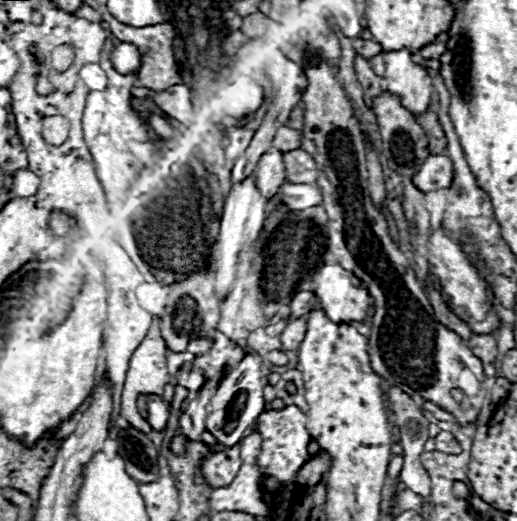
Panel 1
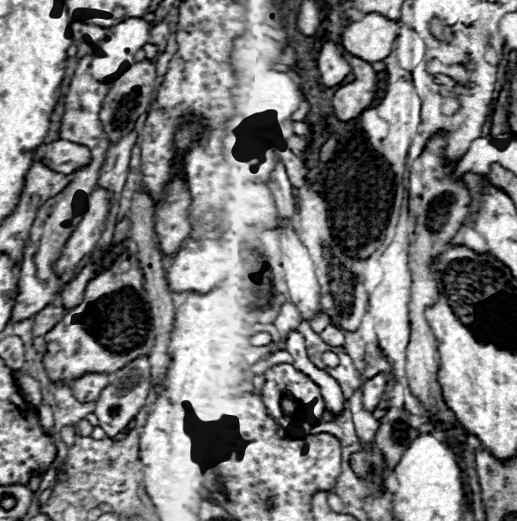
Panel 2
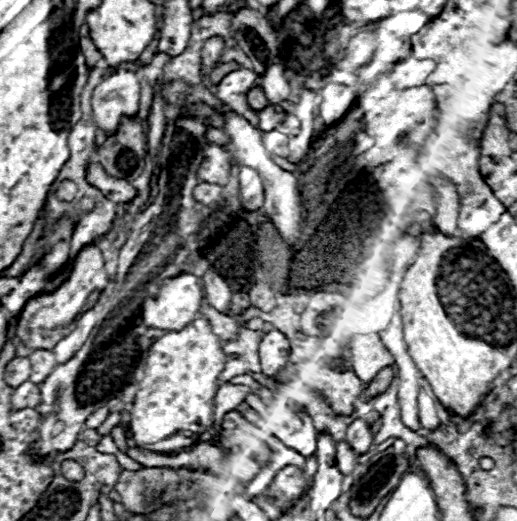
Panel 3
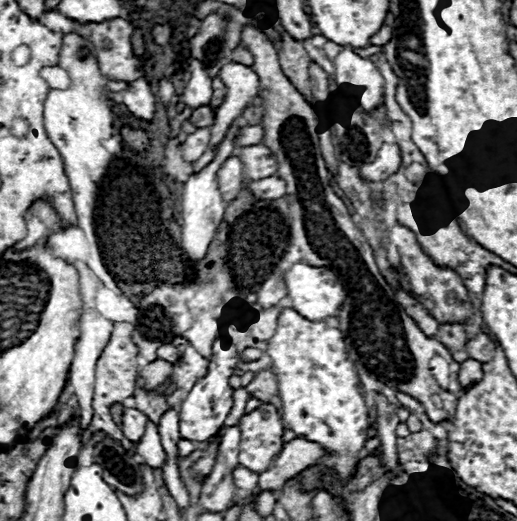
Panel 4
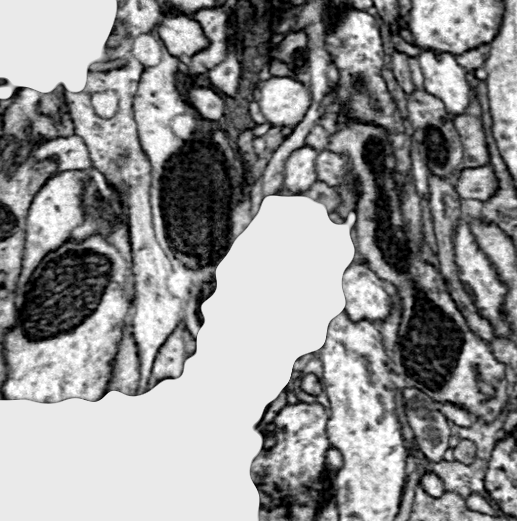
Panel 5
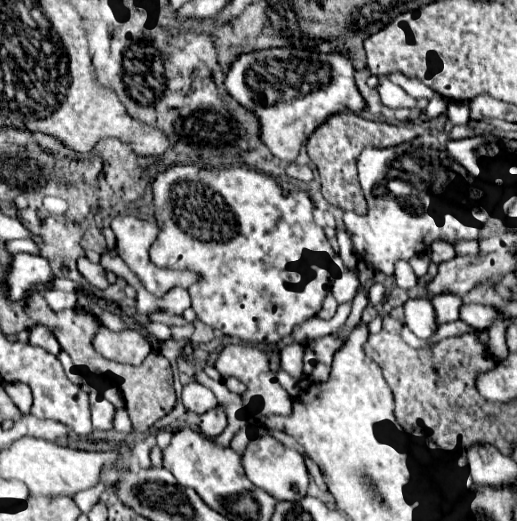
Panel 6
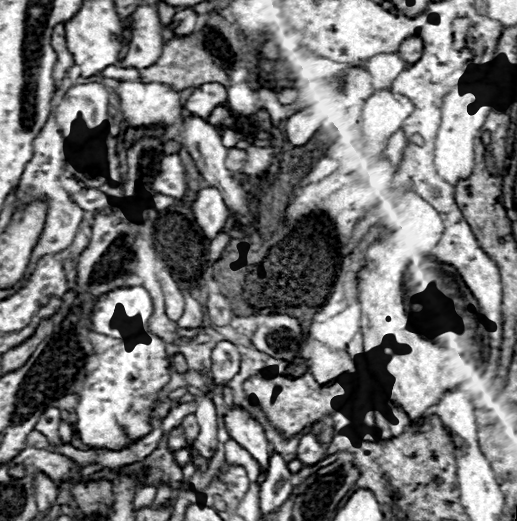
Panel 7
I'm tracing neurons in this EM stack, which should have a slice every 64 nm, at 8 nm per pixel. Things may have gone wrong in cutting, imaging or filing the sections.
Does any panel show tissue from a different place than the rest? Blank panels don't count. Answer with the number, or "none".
6

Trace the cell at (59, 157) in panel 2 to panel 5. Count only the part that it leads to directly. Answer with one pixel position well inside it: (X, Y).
(480, 183)

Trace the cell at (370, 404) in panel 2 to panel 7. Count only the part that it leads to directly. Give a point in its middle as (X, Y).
(310, 451)

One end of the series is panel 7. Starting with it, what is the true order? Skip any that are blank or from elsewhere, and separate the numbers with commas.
7, 3, 4, 1, 5, 2

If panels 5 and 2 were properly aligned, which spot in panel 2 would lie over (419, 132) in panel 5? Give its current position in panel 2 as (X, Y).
(139, 108)

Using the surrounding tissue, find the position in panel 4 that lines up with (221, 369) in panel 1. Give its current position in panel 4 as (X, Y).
(192, 370)

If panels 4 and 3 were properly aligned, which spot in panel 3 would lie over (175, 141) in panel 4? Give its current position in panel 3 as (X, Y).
(304, 140)

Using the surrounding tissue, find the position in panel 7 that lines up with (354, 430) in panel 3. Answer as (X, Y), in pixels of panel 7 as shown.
(306, 438)

